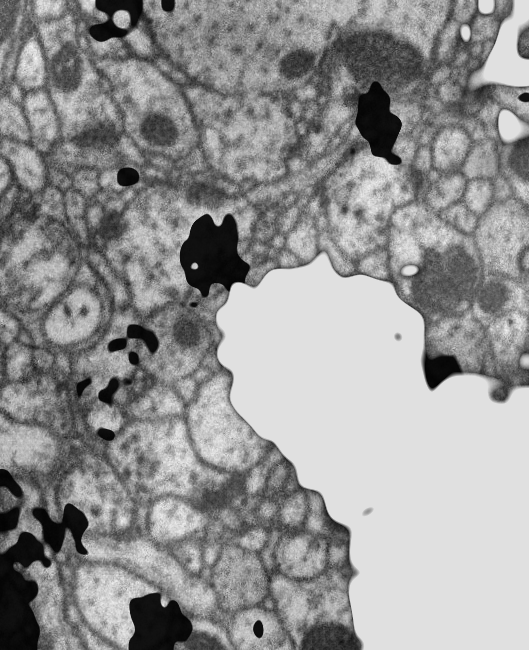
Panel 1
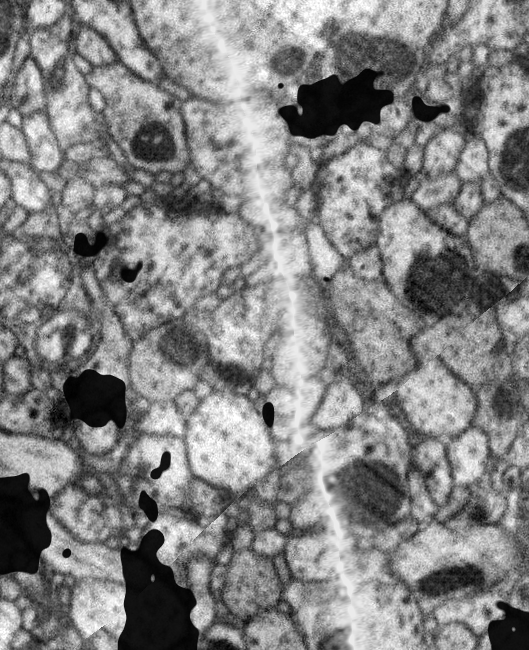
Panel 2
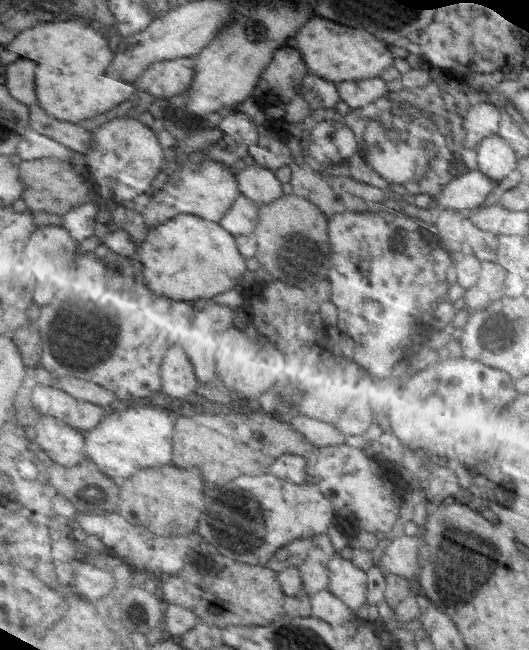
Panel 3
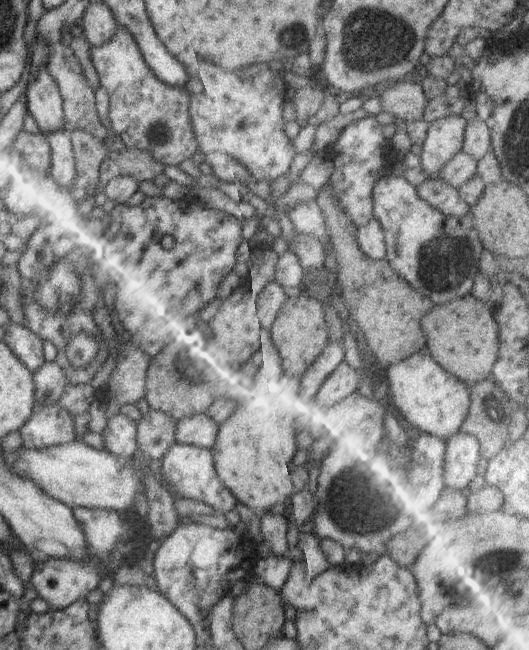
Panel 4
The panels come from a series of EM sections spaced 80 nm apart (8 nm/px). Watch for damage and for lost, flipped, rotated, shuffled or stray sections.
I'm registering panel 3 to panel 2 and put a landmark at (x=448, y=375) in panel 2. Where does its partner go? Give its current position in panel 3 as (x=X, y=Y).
(x=148, y=460)

